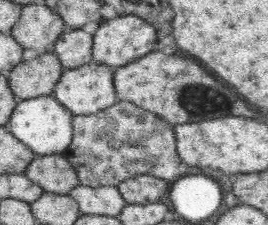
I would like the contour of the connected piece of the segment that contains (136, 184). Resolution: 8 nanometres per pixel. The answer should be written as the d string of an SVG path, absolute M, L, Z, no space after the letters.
M149 174L126 178L117 187L126 203L137 205L159 202L160 197L170 189L167 181Z

